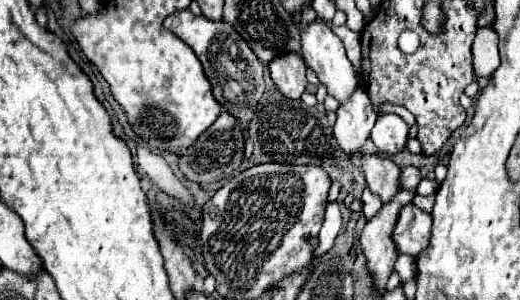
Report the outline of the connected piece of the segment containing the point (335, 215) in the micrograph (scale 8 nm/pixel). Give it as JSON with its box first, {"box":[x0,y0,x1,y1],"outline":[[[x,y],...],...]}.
{"box":[314,203,342,259],"outline":[[[328,203],[326,219],[324,219],[324,225],[322,225],[320,235],[318,235],[320,243],[318,243],[318,249],[314,249],[314,259],[324,255],[334,245],[334,239],[336,239],[340,227],[342,227],[342,217],[340,217],[338,203]]]}

